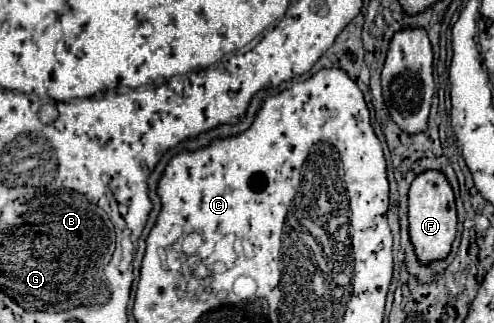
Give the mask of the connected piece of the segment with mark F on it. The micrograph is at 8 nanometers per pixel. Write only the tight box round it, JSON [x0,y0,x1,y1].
[408,171,456,265]

